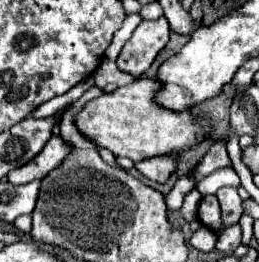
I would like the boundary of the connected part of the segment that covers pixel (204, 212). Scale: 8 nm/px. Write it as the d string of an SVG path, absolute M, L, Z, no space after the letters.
M205 195L199 203L199 211L197 211L197 219L211 229L213 233L217 233L221 229L221 211L219 211L219 201L215 199L215 195Z

